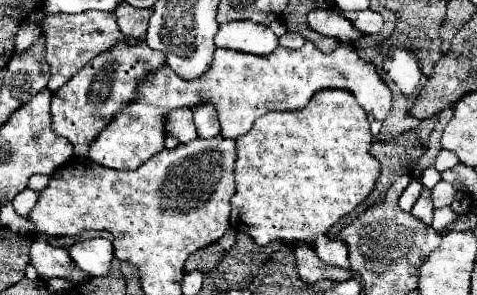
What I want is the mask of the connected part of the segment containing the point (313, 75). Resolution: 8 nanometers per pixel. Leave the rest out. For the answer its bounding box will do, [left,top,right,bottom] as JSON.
[89,41,391,169]

